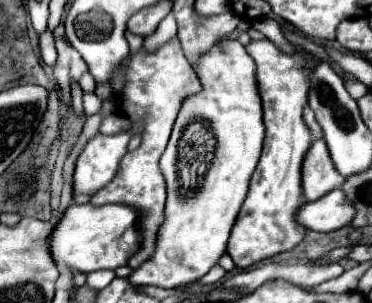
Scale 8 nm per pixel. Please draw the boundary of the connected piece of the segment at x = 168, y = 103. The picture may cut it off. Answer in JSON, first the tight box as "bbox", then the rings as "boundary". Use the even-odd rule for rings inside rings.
{"bbox":[92,38,198,268],"boundary":[[[178,38],[164,44],[154,54],[146,54],[144,50],[138,50],[136,54],[128,56],[122,64],[128,66],[126,72],[126,86],[120,94],[120,112],[130,120],[144,120],[144,132],[142,132],[142,144],[138,150],[126,154],[126,172],[118,172],[118,176],[102,188],[102,192],[96,192],[92,198],[92,204],[128,204],[142,210],[142,248],[138,254],[130,258],[130,266],[138,268],[144,264],[150,254],[154,254],[154,240],[158,234],[158,228],[164,220],[164,204],[166,204],[166,180],[160,172],[158,160],[168,144],[174,120],[178,116],[178,108],[182,106],[182,100],[186,96],[192,96],[198,92],[198,76],[192,72]]]}

